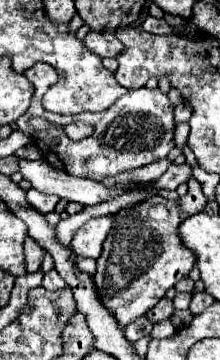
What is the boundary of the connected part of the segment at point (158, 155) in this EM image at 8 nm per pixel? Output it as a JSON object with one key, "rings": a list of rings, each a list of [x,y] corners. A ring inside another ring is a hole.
{"rings":[[[37,62],[29,70],[25,70],[23,76],[35,86],[35,94],[33,94],[29,110],[17,120],[17,126],[23,134],[27,134],[33,140],[33,144],[39,148],[41,156],[47,162],[51,162],[51,166],[55,166],[71,176],[83,176],[83,178],[101,182],[107,176],[115,176],[119,172],[141,168],[155,160],[167,158],[169,150],[175,146],[173,144],[173,130],[175,130],[173,104],[159,88],[157,90],[149,90],[149,88],[129,90],[109,110],[105,110],[103,114],[93,114],[91,136],[87,136],[83,140],[71,140],[61,130],[63,124],[71,122],[71,118],[51,114],[41,106],[41,98],[47,92],[47,80],[57,80],[57,70],[53,66]],[[31,116],[43,116],[55,126],[49,130],[35,130],[29,126]]]}

